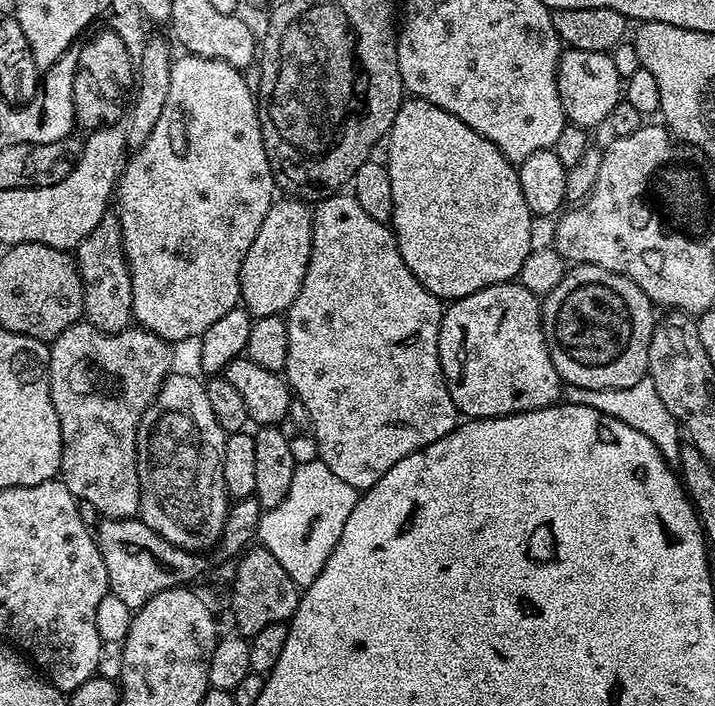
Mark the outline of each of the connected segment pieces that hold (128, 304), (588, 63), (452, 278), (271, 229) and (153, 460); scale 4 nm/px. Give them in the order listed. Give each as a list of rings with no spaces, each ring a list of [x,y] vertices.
[[[105,214],[98,226],[94,226],[94,230],[90,230],[90,234],[86,234],[86,238],[82,238],[82,242],[76,245],[74,255],[84,291],[83,319],[103,332],[120,332],[129,327],[133,323],[134,290],[128,259],[124,253],[119,215]]]
[[[568,48],[561,51],[558,62],[558,94],[562,98],[564,119],[589,130],[603,125],[610,110],[622,99],[622,77],[607,52]]]
[[[405,99],[388,131],[387,144],[386,167],[394,194],[390,227],[396,233],[402,262],[410,266],[410,274],[444,302],[461,300],[486,286],[515,281],[522,262],[526,262],[534,247],[534,217],[526,198],[522,198],[517,165],[466,122],[428,100]]]
[[[300,198],[273,199],[266,218],[262,218],[262,226],[258,226],[258,234],[254,234],[254,242],[246,254],[240,275],[240,298],[248,315],[278,316],[287,313],[289,306],[298,298],[298,290],[302,290],[302,282],[306,278],[306,266],[310,262],[312,249],[312,214],[313,209],[307,208]]]
[[[179,370],[164,379],[152,405],[144,412],[136,435],[140,483],[139,519],[175,548],[203,553],[221,543],[228,524],[230,497],[222,478],[226,433],[214,418],[201,381]]]

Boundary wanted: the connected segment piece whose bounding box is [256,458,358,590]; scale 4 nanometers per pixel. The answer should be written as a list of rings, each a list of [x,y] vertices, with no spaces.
[[[312,458],[305,464],[304,461],[297,463],[286,498],[282,498],[279,506],[269,508],[261,515],[260,525],[256,531],[259,543],[266,550],[270,550],[274,558],[278,558],[282,570],[286,570],[286,574],[294,578],[301,590],[309,588],[314,578],[322,574],[322,566],[326,566],[326,558],[330,558],[334,546],[338,546],[338,538],[342,538],[346,518],[350,518],[350,510],[354,510],[357,499],[358,489],[350,486],[350,482],[342,482],[342,478],[338,478],[338,474],[334,474],[334,470],[330,470],[330,466],[326,466],[318,458]]]

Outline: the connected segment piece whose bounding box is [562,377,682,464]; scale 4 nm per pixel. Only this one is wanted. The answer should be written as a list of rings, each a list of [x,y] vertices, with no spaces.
[[[644,377],[633,386],[611,388],[610,390],[589,390],[586,387],[567,384],[563,387],[562,398],[567,404],[590,406],[591,409],[601,410],[602,413],[618,418],[628,426],[633,426],[634,430],[645,434],[646,438],[650,438],[658,446],[664,460],[671,464],[679,463],[682,429],[663,403],[662,398],[659,397],[653,379]]]

